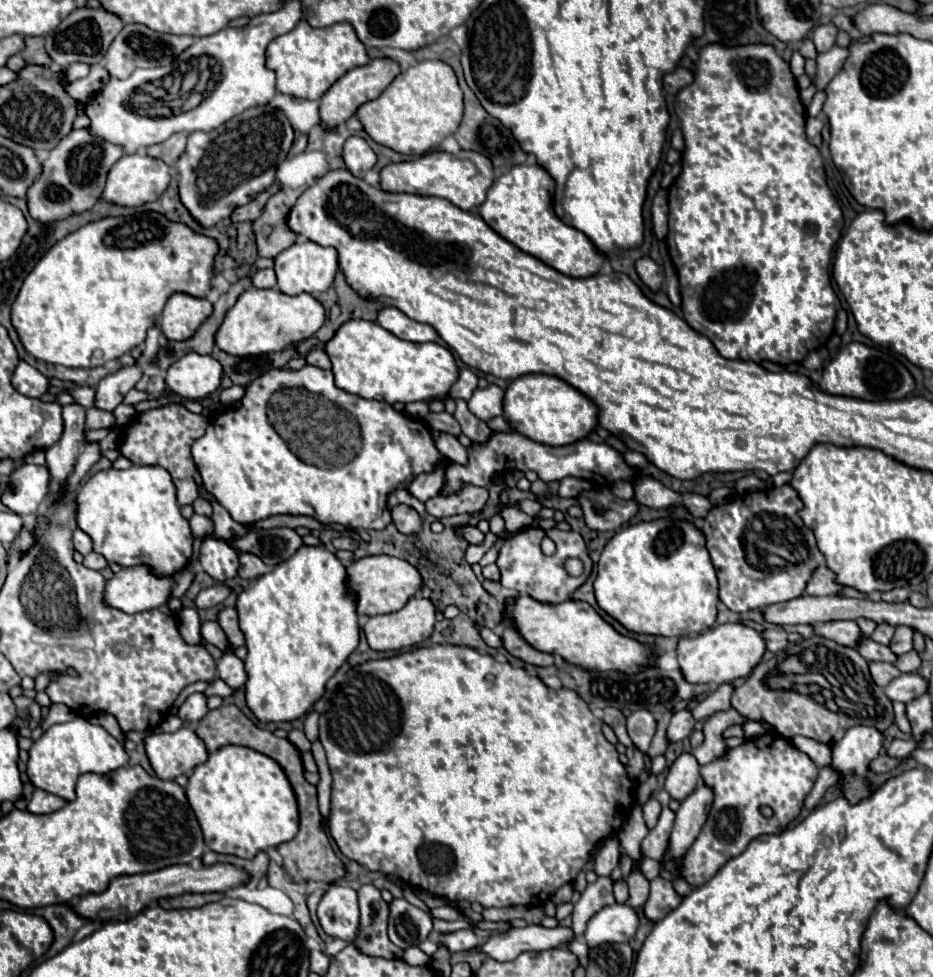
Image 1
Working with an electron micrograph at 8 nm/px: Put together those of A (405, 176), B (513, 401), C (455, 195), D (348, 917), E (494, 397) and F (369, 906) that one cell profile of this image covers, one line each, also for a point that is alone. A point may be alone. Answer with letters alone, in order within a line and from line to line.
A C
B
D
E
F

